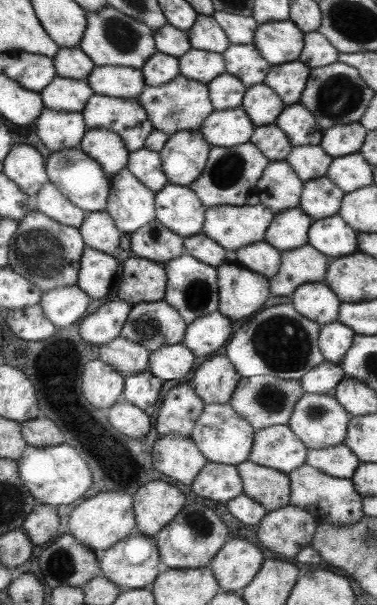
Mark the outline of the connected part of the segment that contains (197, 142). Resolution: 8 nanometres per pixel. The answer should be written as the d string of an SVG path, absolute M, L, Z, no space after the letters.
M200 131L173 132L158 151L161 169L170 184L190 186L204 168L210 146Z

